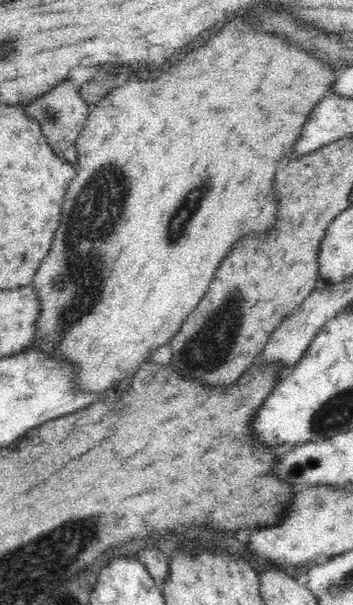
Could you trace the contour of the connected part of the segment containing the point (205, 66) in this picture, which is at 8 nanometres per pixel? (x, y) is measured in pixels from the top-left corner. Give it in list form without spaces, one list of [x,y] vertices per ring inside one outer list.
[[[234,19],[235,22],[231,20],[224,26],[221,26],[215,32],[211,38],[207,38],[199,48],[195,48],[195,45],[192,46],[193,52],[189,52],[185,58],[181,59],[183,64],[177,64],[163,76],[159,76],[157,80],[143,80],[137,78],[130,78],[122,86],[115,87],[111,89],[107,96],[101,98],[94,105],[89,106],[88,118],[85,120],[85,128],[81,131],[79,138],[76,142],[77,149],[77,176],[71,180],[69,188],[67,188],[67,196],[65,196],[65,202],[63,202],[63,212],[61,212],[61,222],[59,222],[59,228],[57,228],[57,234],[53,238],[53,246],[51,246],[51,252],[47,254],[47,258],[41,262],[39,270],[35,272],[35,278],[33,278],[33,288],[37,290],[37,300],[39,300],[39,308],[41,308],[41,314],[37,318],[37,324],[35,324],[35,338],[32,340],[32,343],[25,348],[26,350],[40,350],[44,352],[47,356],[52,356],[53,358],[59,358],[59,360],[64,360],[64,362],[71,362],[74,366],[74,381],[78,384],[78,390],[83,390],[83,392],[103,392],[107,388],[113,388],[117,382],[123,382],[127,378],[131,378],[135,374],[135,370],[139,368],[139,364],[143,364],[153,350],[161,348],[168,344],[170,340],[178,333],[178,330],[181,328],[181,325],[187,319],[187,316],[197,308],[201,299],[205,296],[207,292],[207,286],[211,284],[219,264],[223,262],[223,259],[227,254],[231,253],[231,250],[235,247],[237,242],[240,242],[242,239],[245,239],[245,236],[249,234],[259,234],[259,232],[267,232],[272,229],[272,226],[275,224],[275,214],[277,214],[277,209],[279,209],[279,197],[275,193],[275,173],[277,168],[288,160],[291,157],[292,150],[294,147],[294,142],[297,140],[297,137],[301,134],[304,122],[307,120],[307,117],[311,114],[311,111],[319,104],[319,101],[327,94],[332,87],[332,84],[335,80],[336,72],[329,66],[329,64],[323,64],[321,60],[313,58],[311,54],[303,52],[297,48],[297,44],[293,42],[285,42],[283,38],[277,38],[277,36],[269,36],[269,34],[255,34],[251,32],[251,28],[247,26],[247,22],[243,20]]]

